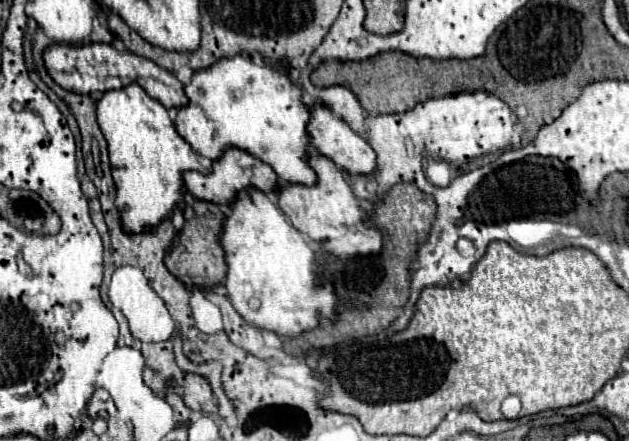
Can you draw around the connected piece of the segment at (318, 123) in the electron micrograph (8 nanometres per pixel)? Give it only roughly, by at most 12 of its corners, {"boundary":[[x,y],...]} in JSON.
{"boundary":[[312,108],[312,146],[348,174],[376,172],[376,152],[328,108]]}

